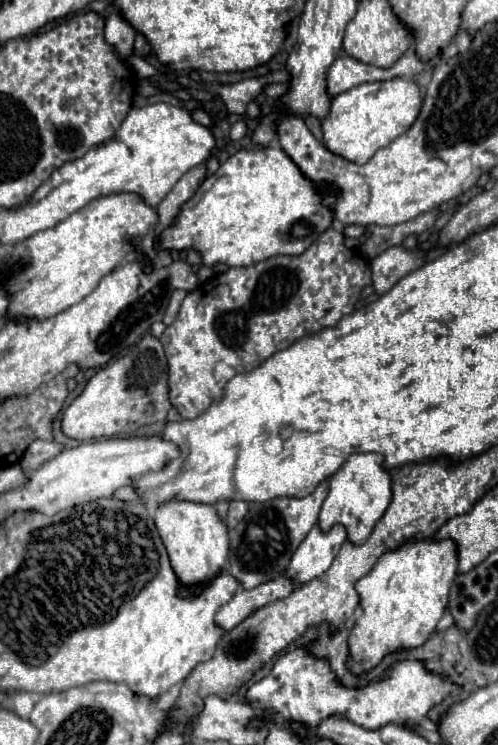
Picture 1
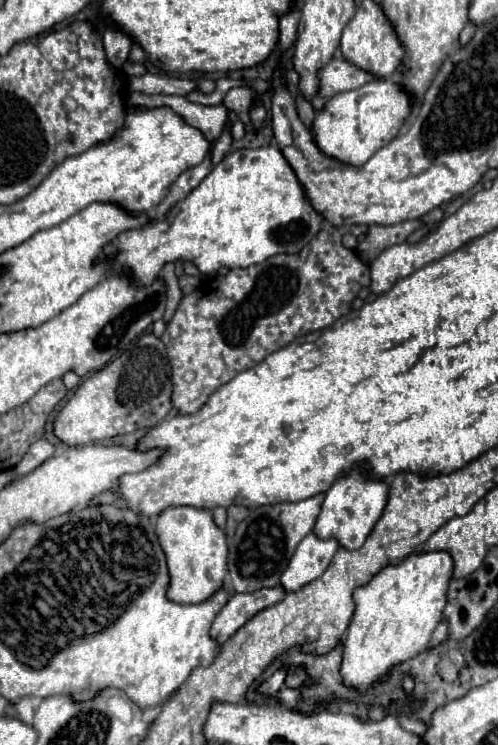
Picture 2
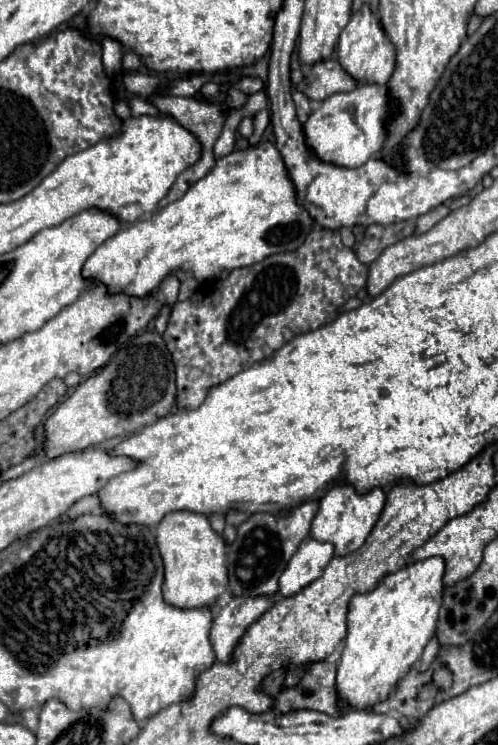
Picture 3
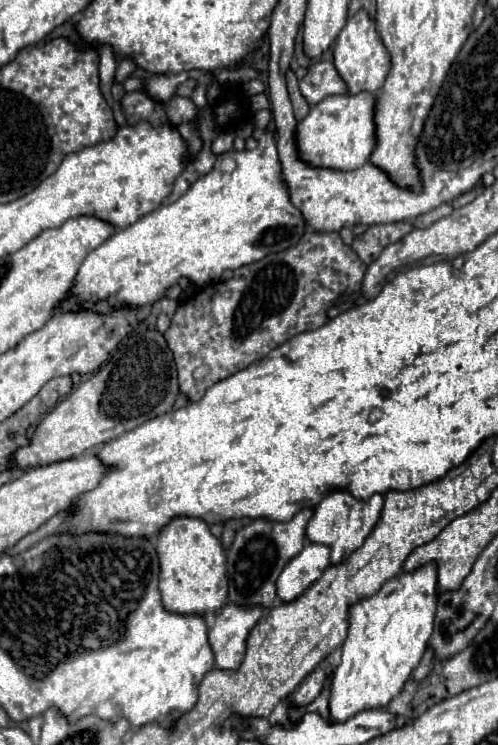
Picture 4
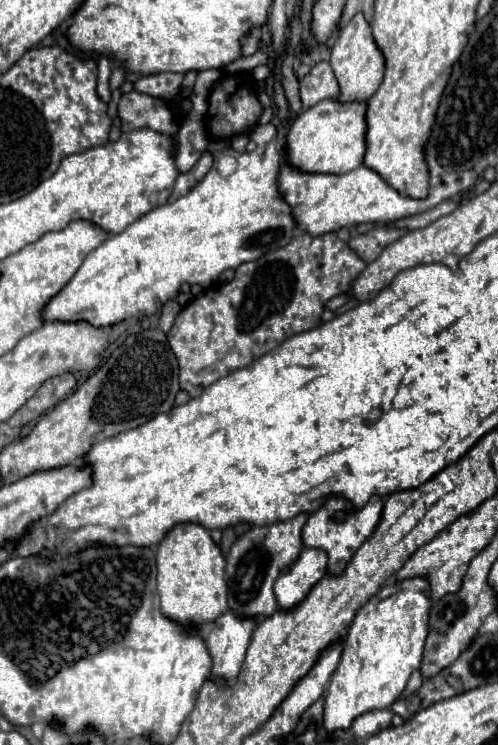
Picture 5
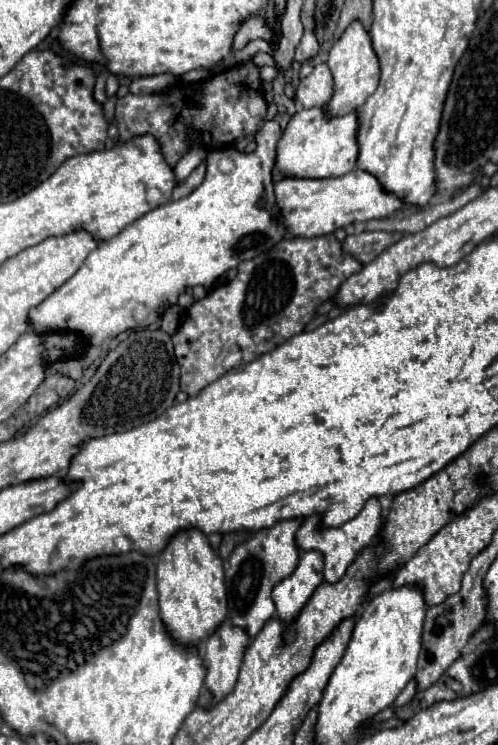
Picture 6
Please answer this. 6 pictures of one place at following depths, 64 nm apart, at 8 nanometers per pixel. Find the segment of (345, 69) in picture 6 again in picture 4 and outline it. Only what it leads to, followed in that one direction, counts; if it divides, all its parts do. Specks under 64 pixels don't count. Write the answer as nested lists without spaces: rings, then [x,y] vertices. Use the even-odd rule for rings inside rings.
[[[364,8],[356,12],[352,18],[348,18],[348,24],[342,28],[342,34],[338,34],[334,46],[334,66],[338,74],[346,80],[350,94],[362,90],[376,92],[384,86],[384,80],[390,72],[390,52],[384,48],[384,42],[376,32],[376,24],[368,16],[368,12],[364,12]]]

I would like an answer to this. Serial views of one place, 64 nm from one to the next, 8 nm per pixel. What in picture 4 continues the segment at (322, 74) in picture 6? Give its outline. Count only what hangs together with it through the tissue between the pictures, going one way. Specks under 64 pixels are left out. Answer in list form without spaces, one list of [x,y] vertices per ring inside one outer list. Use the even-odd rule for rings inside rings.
[[[318,60],[300,80],[300,92],[308,100],[308,104],[318,104],[326,96],[346,94],[348,84],[344,84],[342,76],[336,72],[330,60]]]

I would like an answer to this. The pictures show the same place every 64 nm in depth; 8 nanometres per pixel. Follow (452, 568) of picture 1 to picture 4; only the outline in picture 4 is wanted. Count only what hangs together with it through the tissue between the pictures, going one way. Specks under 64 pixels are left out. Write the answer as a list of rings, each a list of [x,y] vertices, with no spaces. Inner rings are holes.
[[[428,562],[416,568],[414,572],[400,572],[398,576],[386,580],[374,596],[362,598],[350,606],[348,638],[344,640],[342,662],[334,670],[334,680],[330,686],[330,692],[332,692],[330,718],[334,722],[344,722],[362,710],[382,708],[402,690],[404,682],[410,678],[412,670],[418,666],[428,646],[428,640],[432,636],[434,618],[436,618],[436,600],[438,600],[438,566],[436,562]]]

